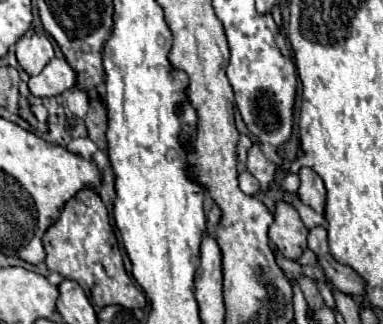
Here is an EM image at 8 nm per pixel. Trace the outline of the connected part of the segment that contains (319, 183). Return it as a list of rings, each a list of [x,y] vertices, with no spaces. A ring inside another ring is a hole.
[[[301,168],[299,178],[301,178],[299,198],[303,200],[303,204],[311,206],[317,214],[323,214],[325,212],[325,198],[327,198],[323,180],[311,168]]]

